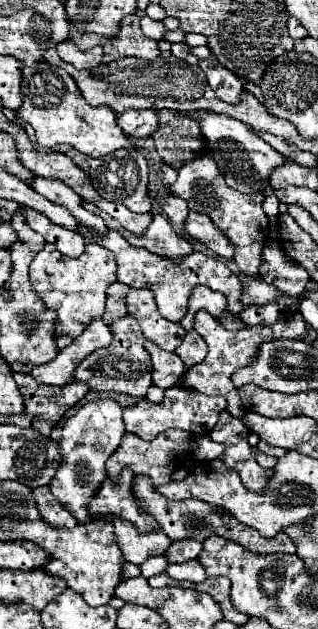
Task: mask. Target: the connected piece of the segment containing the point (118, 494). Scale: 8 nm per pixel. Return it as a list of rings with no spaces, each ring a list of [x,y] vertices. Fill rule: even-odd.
[[[124,470],[122,478],[116,484],[106,478],[90,502],[90,512],[94,516],[118,516],[122,520],[128,520],[144,534],[160,530],[158,522],[134,500],[132,482],[134,474],[130,474],[130,470]]]

